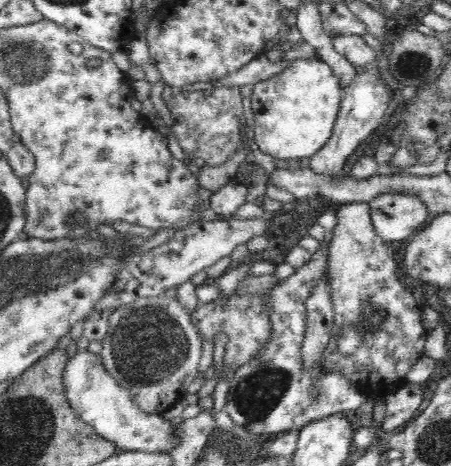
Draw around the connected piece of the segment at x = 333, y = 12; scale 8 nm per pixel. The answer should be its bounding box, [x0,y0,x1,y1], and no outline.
[319,3,369,37]

